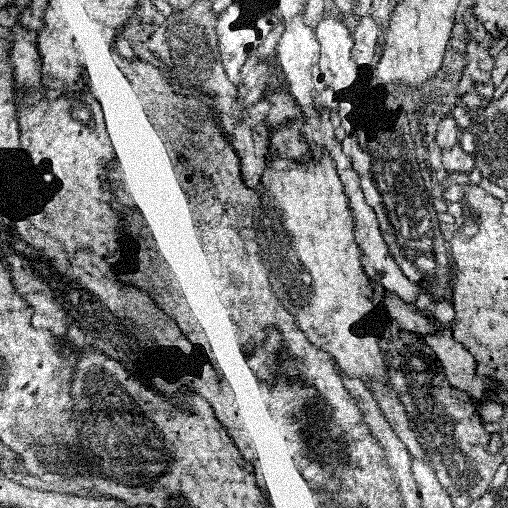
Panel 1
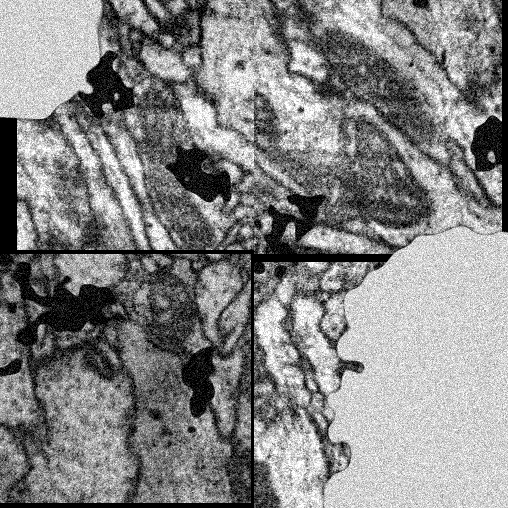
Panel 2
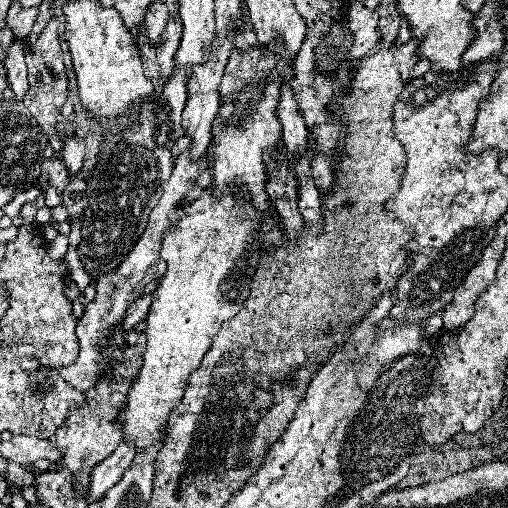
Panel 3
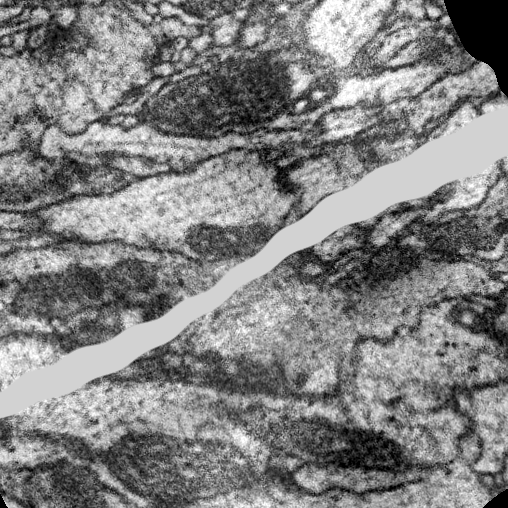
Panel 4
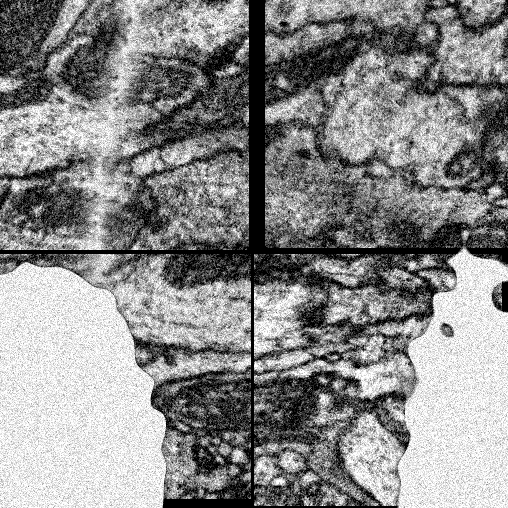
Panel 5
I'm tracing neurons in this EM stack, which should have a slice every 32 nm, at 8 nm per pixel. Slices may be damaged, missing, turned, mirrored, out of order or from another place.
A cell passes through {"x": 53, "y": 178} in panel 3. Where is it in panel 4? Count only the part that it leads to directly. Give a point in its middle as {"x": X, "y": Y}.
{"x": 225, "y": 31}

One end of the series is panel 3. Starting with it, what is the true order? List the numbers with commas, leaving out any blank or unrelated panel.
3, 4, 5, 1, 2

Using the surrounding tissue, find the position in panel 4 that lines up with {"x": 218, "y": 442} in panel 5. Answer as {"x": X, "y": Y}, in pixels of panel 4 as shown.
{"x": 184, "y": 64}

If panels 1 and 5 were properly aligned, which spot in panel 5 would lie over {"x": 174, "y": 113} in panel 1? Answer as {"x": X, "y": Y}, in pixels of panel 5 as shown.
{"x": 422, "y": 217}

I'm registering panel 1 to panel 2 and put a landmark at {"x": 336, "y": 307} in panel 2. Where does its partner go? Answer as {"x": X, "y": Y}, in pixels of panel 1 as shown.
{"x": 363, "y": 38}

